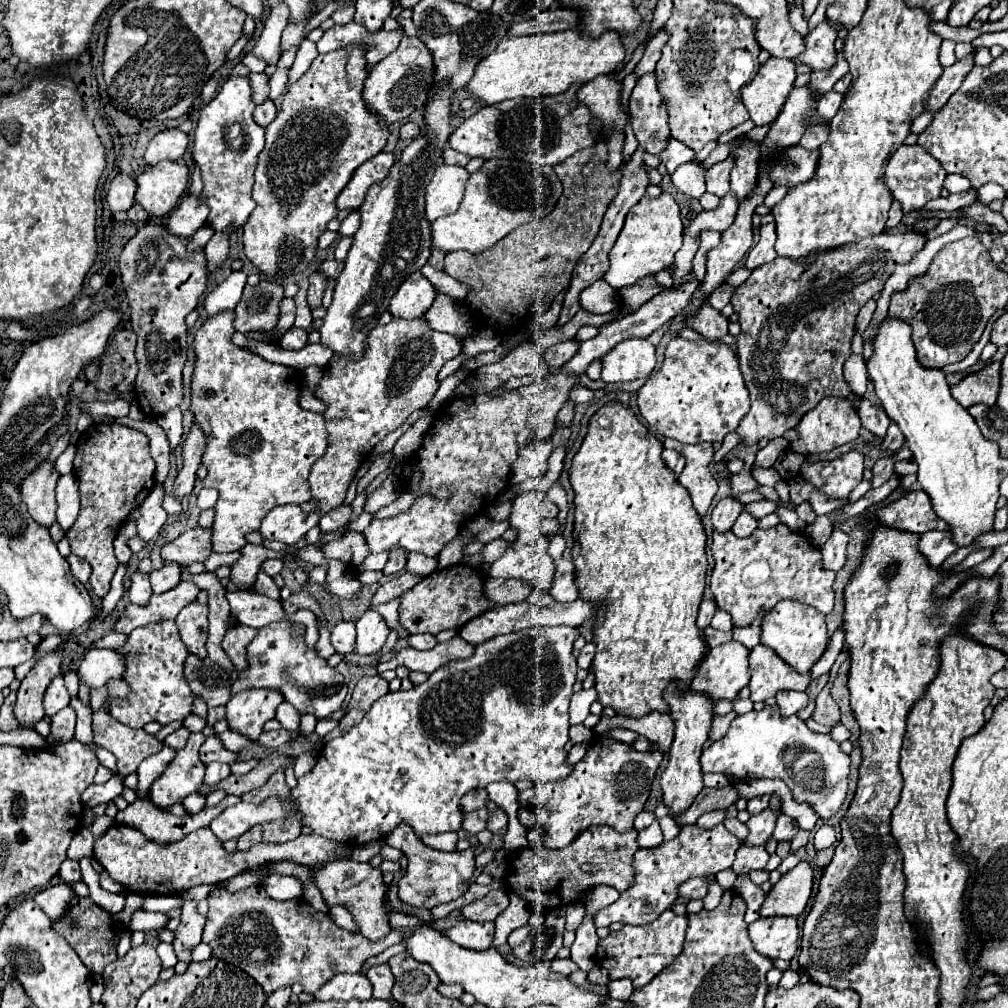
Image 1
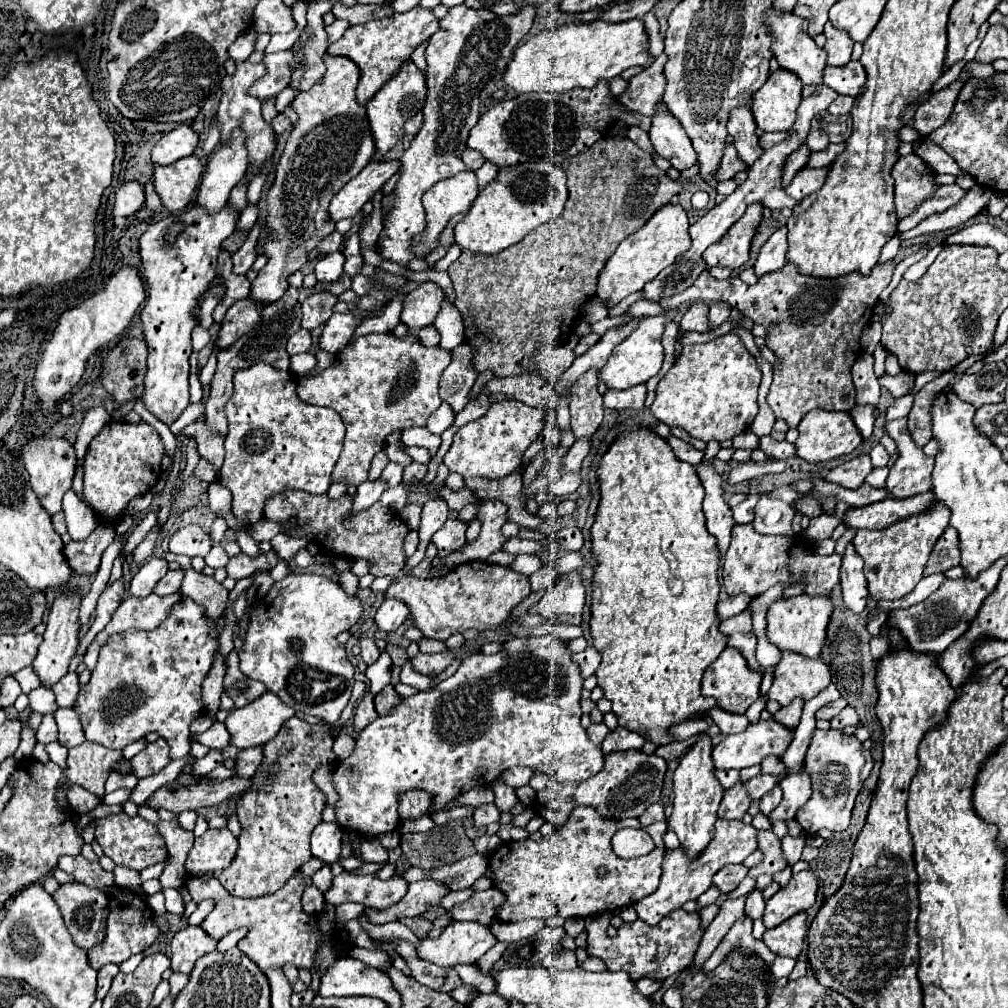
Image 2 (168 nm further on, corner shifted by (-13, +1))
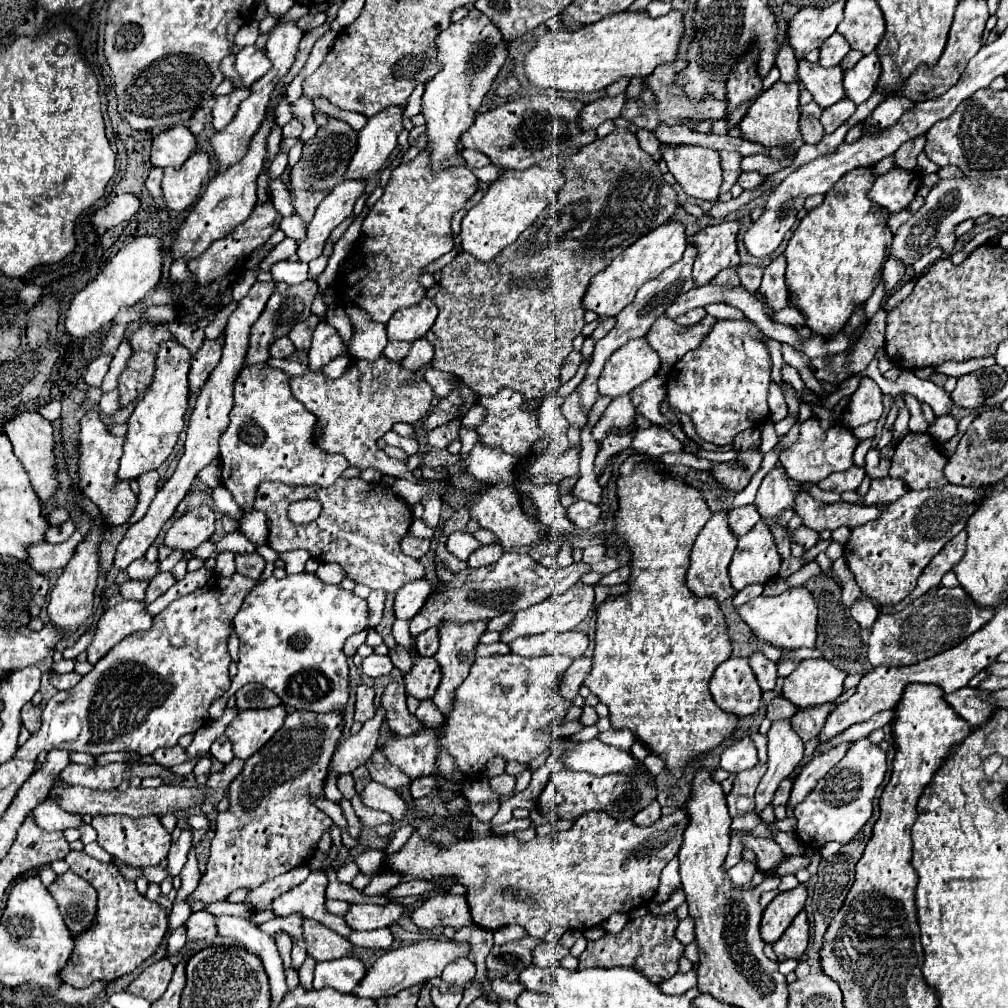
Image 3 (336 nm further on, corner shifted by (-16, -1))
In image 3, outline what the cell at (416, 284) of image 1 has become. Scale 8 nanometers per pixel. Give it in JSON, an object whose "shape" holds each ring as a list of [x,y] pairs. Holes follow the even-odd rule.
{"shape":[[[424,298],[420,304],[412,308],[404,308],[392,316],[386,324],[388,340],[396,342],[414,342],[424,338],[426,332],[432,328],[438,316],[438,308],[430,298]]]}

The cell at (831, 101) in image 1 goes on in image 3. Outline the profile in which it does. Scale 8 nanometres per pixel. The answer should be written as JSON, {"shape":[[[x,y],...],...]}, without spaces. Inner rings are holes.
{"shape":[[[844,98],[838,104],[826,108],[822,112],[822,116],[820,116],[820,122],[824,126],[824,132],[826,134],[832,134],[840,124],[844,124],[854,114],[854,110],[856,110],[856,104],[852,100],[848,100],[848,98]]]}

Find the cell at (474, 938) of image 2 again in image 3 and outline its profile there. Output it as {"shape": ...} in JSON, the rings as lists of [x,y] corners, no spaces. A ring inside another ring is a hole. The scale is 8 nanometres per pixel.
{"shape":[[[424,940],[410,946],[402,946],[398,950],[390,950],[384,956],[380,956],[372,968],[366,970],[364,980],[356,986],[356,992],[352,994],[360,998],[372,998],[372,1000],[378,1000],[382,996],[392,996],[404,988],[410,988],[414,984],[422,984],[424,980],[440,976],[448,962],[456,958],[466,958],[468,950],[470,946],[466,942],[456,944],[454,940]]]}

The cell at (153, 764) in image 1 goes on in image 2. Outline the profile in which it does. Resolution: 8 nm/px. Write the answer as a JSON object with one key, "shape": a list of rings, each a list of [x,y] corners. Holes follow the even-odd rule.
{"shape":[[[183,598],[155,630],[129,630],[107,640],[91,682],[75,702],[89,742],[121,750],[147,732],[159,732],[169,744],[171,760],[189,754],[189,726],[203,712],[201,682],[217,650],[217,638],[205,620],[203,608],[191,598]]]}

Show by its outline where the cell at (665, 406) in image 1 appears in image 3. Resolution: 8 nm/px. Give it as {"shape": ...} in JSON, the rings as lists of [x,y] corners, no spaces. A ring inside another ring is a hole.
{"shape":[[[740,318],[740,320],[716,320],[712,330],[704,336],[698,348],[686,352],[670,370],[668,374],[668,402],[678,408],[680,412],[688,414],[694,422],[696,434],[712,442],[716,446],[726,446],[734,440],[734,436],[742,430],[748,428],[758,428],[762,426],[770,416],[768,408],[768,386],[770,386],[770,352],[768,346],[764,344],[764,332],[752,320]]]}

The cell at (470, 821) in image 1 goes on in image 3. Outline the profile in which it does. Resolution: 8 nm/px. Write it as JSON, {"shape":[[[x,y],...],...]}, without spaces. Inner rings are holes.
{"shape":[[[490,800],[490,802],[480,802],[480,804],[470,804],[472,814],[480,820],[480,822],[490,822],[494,818],[494,814],[498,812],[500,802],[498,800]]]}

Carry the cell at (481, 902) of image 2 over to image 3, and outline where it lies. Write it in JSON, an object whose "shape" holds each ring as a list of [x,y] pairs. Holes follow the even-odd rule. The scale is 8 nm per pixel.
{"shape":[[[448,892],[436,894],[422,902],[420,908],[416,908],[410,914],[410,920],[418,928],[436,928],[436,926],[454,926],[456,930],[462,926],[470,926],[470,910],[464,896],[452,896]]]}

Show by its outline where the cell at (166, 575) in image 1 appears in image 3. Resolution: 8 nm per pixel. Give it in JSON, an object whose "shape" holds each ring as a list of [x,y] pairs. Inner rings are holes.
{"shape":[[[160,572],[158,576],[154,576],[150,580],[150,586],[146,588],[146,596],[144,596],[144,602],[154,602],[158,596],[162,596],[172,584],[174,584],[174,576],[170,572]]]}

